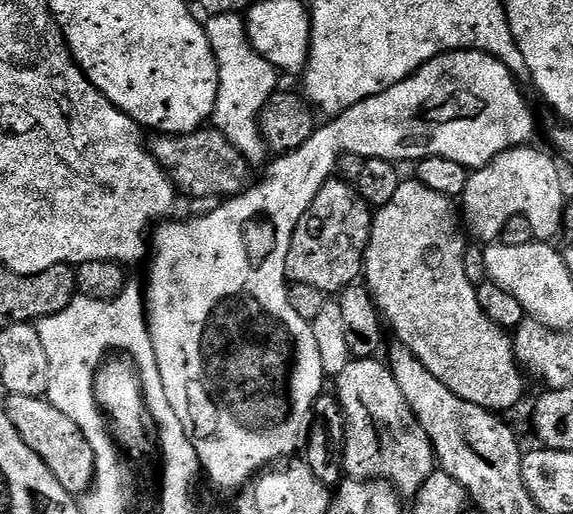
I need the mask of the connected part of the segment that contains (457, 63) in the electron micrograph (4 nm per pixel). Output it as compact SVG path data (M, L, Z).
M451 51L447 55L438 55L429 61L419 71L415 72L405 81L385 89L385 93L377 93L349 109L345 109L334 116L327 124L320 126L300 148L287 154L280 154L270 160L268 179L259 184L248 186L242 195L232 195L230 199L220 202L208 215L199 215L196 219L187 219L184 223L171 223L163 221L154 228L153 242L150 244L149 264L151 272L145 282L145 306L147 308L147 327L151 331L153 353L157 353L157 369L161 369L161 381L165 384L165 393L173 405L173 413L181 420L181 426L189 441L193 441L193 449L197 449L200 468L211 478L215 487L223 491L238 492L247 486L264 469L286 461L296 454L306 444L307 434L311 431L311 420L315 410L315 402L319 395L324 394L325 376L321 369L321 352L317 350L317 340L313 337L313 329L289 305L287 288L287 274L285 273L285 257L289 253L289 245L293 233L297 229L297 221L305 217L305 209L313 205L313 197L321 193L321 185L325 185L336 174L335 166L342 155L359 155L364 159L411 159L418 161L425 157L449 157L449 161L457 161L468 169L478 169L489 165L493 157L505 153L514 147L521 147L532 142L531 134L535 131L535 115L527 104L525 96L519 92L520 80L501 61L483 51Z

